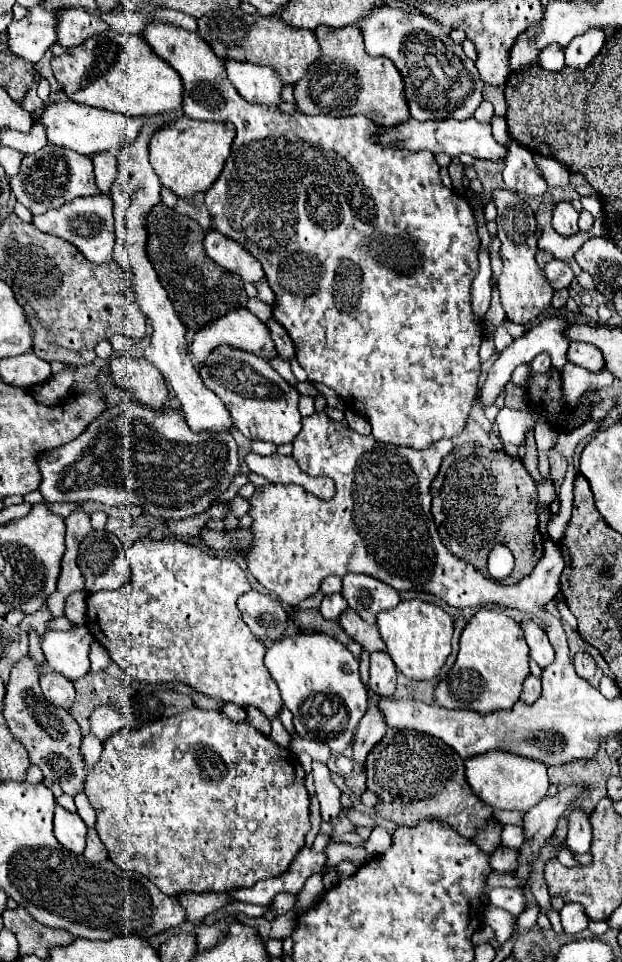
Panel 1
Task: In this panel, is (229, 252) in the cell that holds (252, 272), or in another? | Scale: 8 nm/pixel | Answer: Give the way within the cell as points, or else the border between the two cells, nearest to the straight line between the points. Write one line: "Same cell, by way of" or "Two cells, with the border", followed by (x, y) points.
Same cell, by way of (240, 261)

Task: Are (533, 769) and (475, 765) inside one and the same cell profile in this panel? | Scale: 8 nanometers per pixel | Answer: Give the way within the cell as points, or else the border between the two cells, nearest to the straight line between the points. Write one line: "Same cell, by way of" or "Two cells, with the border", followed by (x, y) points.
Same cell, by way of (504, 764)

